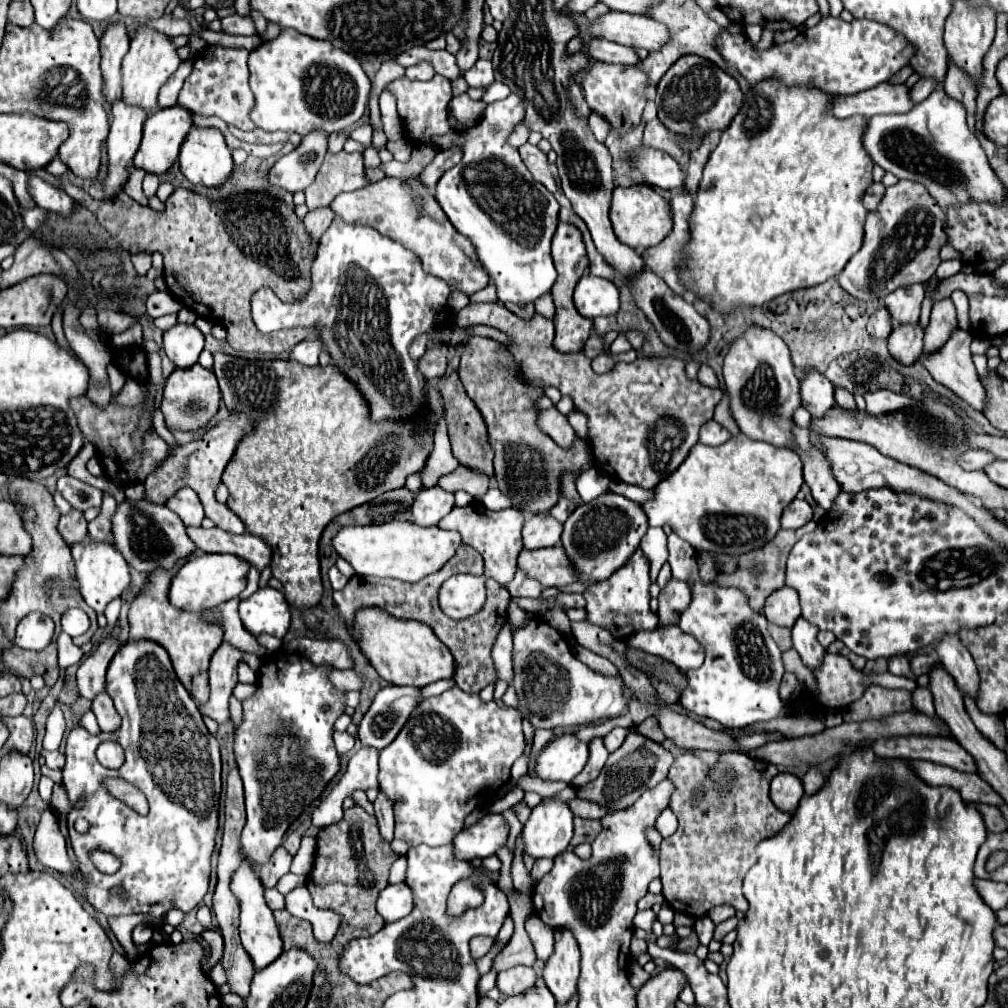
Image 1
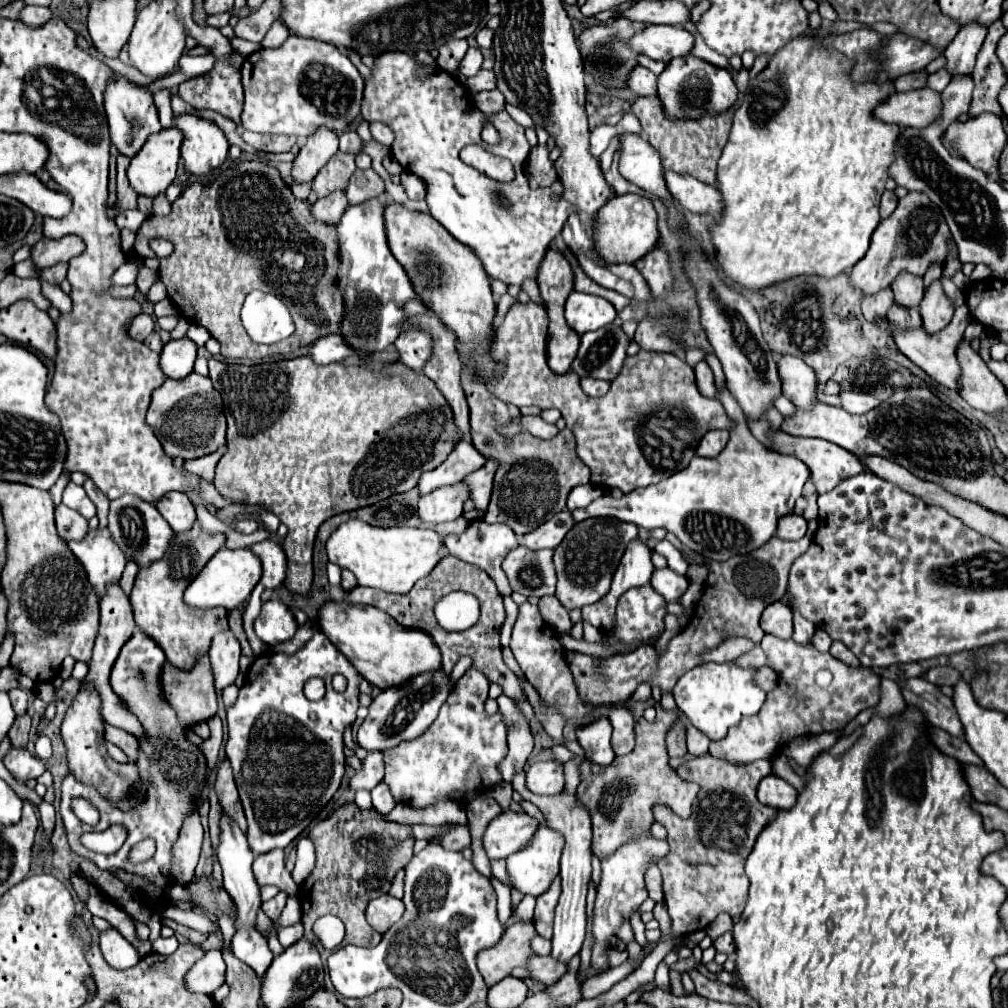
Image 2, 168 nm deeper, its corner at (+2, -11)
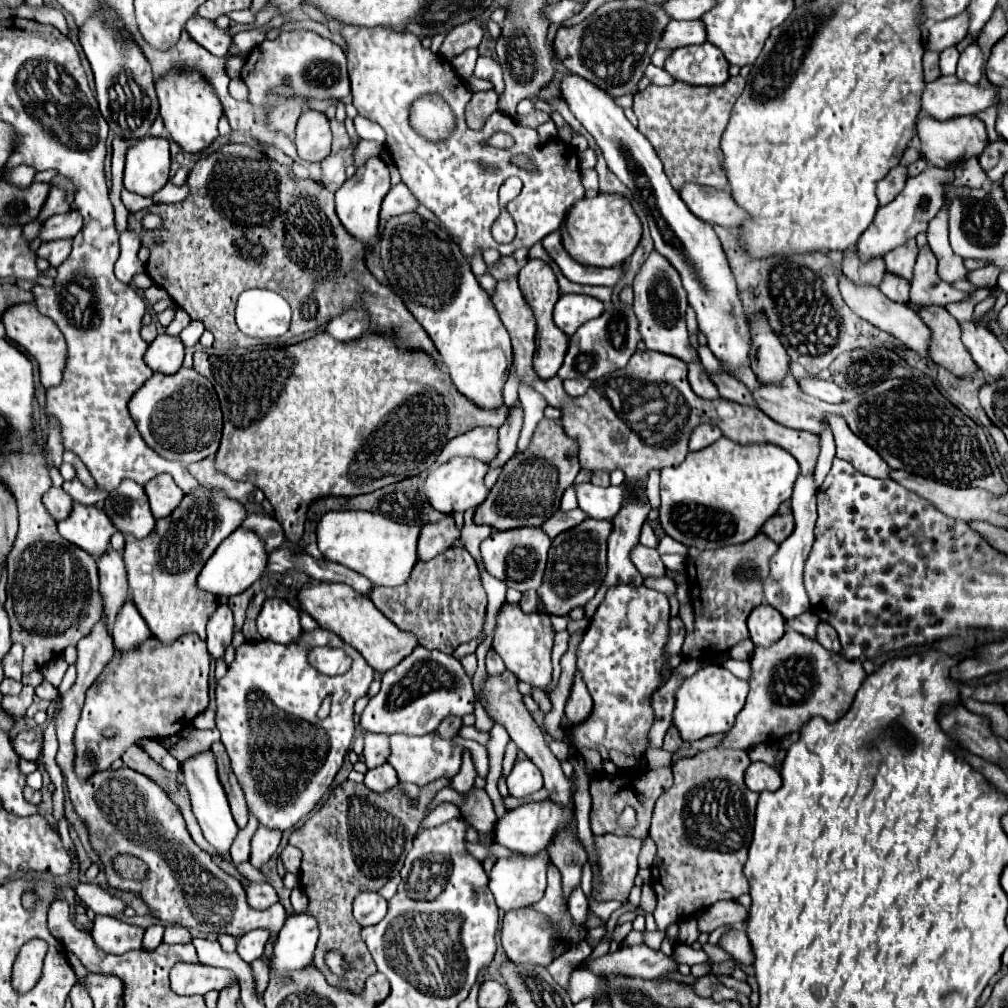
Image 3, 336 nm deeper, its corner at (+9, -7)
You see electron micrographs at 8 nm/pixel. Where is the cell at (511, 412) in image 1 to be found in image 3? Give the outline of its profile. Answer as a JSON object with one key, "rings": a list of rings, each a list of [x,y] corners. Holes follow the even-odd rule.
{"rings":[[[542,419],[532,435],[526,451],[516,451],[516,455],[502,467],[502,473],[488,493],[486,501],[476,509],[474,523],[490,525],[498,531],[510,531],[518,527],[540,527],[552,511],[560,507],[562,493],[570,487],[580,473],[580,463],[576,459],[576,443],[564,437],[562,427],[556,421]]]}

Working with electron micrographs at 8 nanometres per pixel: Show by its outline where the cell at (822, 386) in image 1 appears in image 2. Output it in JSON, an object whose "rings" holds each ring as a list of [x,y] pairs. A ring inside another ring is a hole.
{"rings":[[[783,355],[777,359],[781,383],[783,383],[783,395],[795,405],[803,409],[811,409],[813,403],[817,403],[815,397],[815,373],[803,359],[795,359],[793,355]]]}

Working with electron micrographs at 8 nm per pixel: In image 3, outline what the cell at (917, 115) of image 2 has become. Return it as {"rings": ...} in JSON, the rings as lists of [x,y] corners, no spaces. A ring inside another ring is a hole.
{"rings":[[[954,75],[926,83],[922,91],[922,115],[948,121],[962,115],[976,115],[990,105],[998,105],[996,93],[978,85],[968,85]]]}

